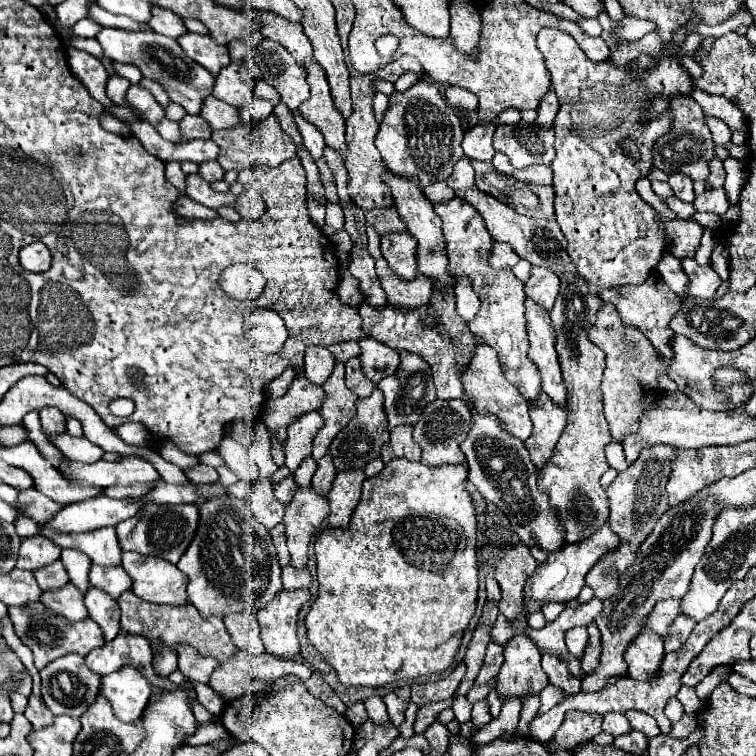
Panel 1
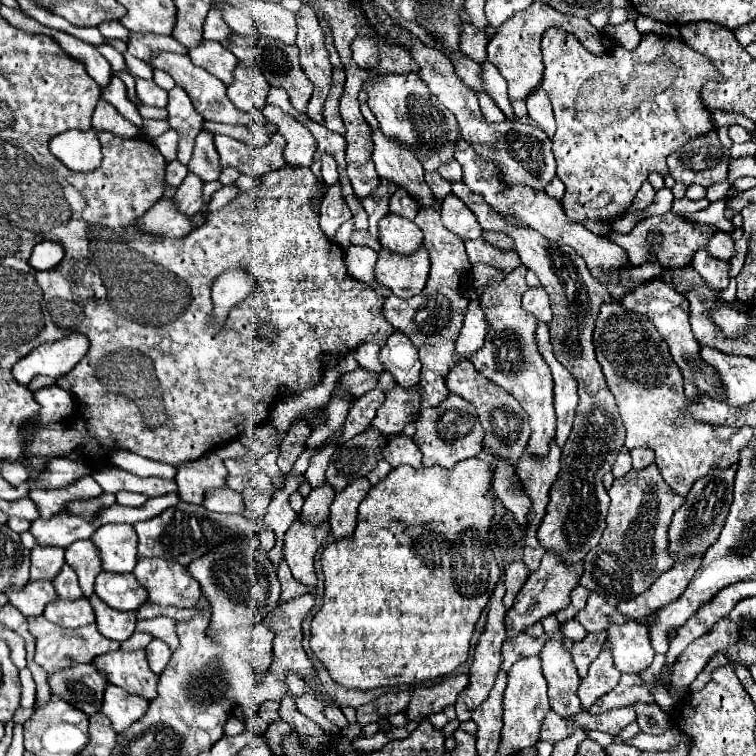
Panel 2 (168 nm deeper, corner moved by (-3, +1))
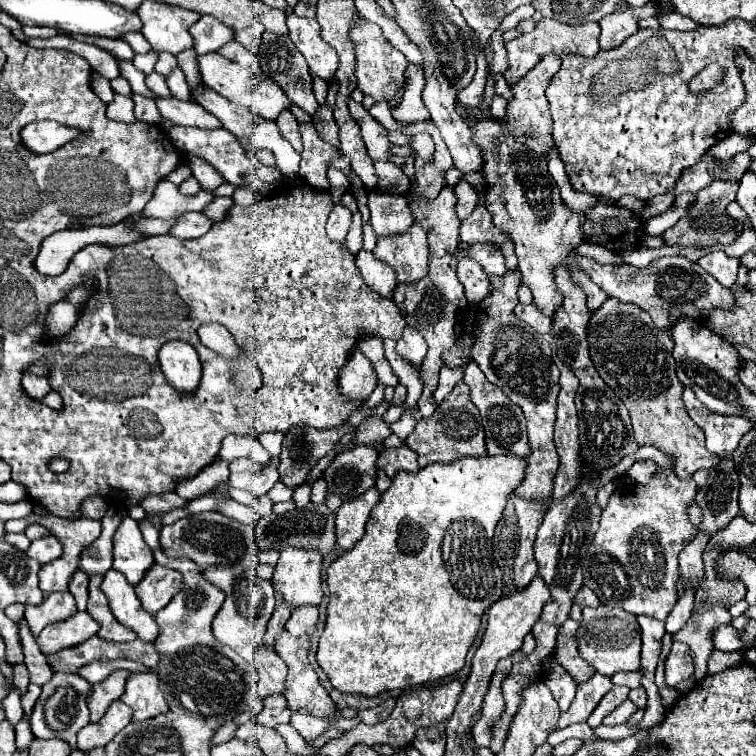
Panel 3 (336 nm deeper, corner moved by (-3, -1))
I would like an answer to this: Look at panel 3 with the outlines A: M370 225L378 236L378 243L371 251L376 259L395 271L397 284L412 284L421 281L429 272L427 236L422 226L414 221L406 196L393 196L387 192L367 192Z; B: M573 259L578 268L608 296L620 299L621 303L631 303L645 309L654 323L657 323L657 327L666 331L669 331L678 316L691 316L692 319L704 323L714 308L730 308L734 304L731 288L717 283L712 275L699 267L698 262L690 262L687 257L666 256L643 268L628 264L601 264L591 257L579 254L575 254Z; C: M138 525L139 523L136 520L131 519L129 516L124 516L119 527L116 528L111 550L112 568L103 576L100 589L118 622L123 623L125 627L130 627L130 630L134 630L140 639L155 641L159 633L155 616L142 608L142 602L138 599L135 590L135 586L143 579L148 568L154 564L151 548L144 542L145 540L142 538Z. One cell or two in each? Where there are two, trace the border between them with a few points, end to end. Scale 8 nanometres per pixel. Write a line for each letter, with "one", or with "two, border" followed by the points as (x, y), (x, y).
A: two, border (415, 222), (405, 233), (378, 238)
B: one
C: two, border (112, 568), (121, 572), (131, 584), (135, 585)

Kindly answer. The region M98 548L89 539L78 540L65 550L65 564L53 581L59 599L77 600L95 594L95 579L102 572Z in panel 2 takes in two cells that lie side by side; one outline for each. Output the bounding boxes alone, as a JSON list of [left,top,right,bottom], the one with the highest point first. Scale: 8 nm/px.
[[65,539,102,597],[53,564,85,601]]

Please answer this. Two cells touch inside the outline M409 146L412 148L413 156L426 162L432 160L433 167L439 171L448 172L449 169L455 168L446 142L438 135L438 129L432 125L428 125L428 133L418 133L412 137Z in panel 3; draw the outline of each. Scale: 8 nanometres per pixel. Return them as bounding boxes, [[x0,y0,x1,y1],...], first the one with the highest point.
[[428,125,455,172],[409,133,435,162]]

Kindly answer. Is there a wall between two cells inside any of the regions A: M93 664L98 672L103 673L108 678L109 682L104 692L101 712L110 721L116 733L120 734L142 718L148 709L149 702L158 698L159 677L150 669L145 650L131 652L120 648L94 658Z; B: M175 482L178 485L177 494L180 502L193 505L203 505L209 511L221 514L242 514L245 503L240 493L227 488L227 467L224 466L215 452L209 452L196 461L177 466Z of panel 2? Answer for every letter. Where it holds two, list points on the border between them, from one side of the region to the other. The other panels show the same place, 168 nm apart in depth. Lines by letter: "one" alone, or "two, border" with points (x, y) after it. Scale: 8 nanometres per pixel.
A: two, border (109, 684), (121, 686), (128, 692), (142, 696), (148, 702)
B: two, border (226, 488), (215, 488), (209, 491), (203, 498), (203, 504)

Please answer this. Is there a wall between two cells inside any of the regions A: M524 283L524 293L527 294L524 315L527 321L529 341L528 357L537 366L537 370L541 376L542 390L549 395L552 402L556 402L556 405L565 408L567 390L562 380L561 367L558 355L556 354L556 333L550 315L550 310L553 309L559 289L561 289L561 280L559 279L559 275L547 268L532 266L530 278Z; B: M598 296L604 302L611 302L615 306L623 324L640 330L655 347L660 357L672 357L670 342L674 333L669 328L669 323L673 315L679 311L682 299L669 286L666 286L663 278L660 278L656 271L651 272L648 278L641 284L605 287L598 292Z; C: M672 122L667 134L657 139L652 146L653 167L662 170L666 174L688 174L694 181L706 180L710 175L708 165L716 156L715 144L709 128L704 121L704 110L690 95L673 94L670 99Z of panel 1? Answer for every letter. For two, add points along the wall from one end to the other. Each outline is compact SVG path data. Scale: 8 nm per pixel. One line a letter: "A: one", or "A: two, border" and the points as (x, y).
A: two, border (527, 297), (529, 296), (544, 309), (549, 310)
B: one
C: one

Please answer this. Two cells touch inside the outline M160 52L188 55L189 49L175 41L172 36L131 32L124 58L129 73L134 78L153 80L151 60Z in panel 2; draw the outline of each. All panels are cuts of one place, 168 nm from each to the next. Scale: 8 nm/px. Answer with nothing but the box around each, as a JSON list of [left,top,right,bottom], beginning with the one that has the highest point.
[[127,32,189,64],[125,52,153,80]]

